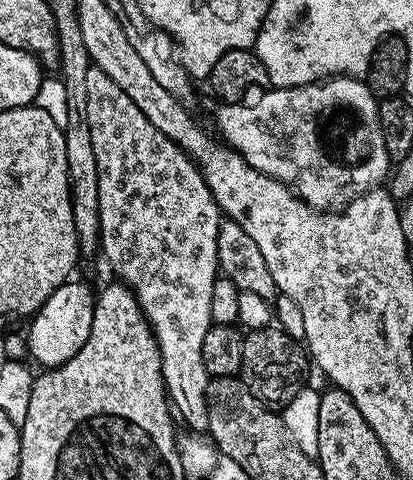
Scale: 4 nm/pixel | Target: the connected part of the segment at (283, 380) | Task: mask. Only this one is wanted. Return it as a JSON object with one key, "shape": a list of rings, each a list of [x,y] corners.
{"shape":[[[277,325],[250,329],[243,335],[243,339],[239,379],[265,405],[285,406],[302,388],[302,379],[307,373],[307,367],[309,368],[306,350]]]}

